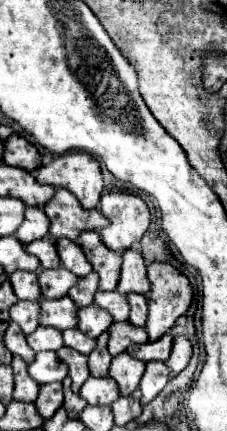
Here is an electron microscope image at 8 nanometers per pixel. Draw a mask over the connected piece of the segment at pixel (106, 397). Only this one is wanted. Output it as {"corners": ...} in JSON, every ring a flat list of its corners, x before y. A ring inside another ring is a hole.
{"corners":[[90,376,80,388,80,396,90,406,110,406,120,398,120,392,118,392,118,384,110,376,104,376,104,378]]}

